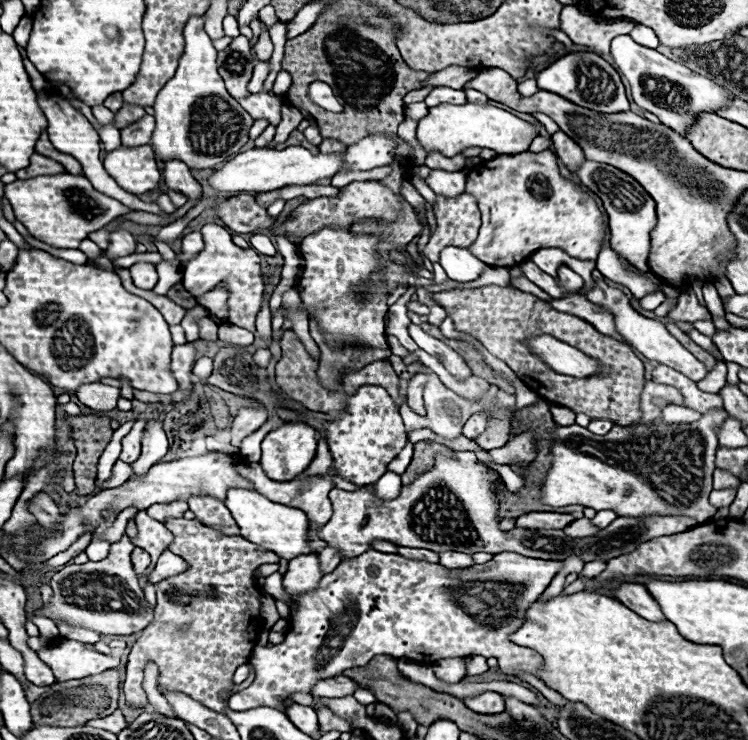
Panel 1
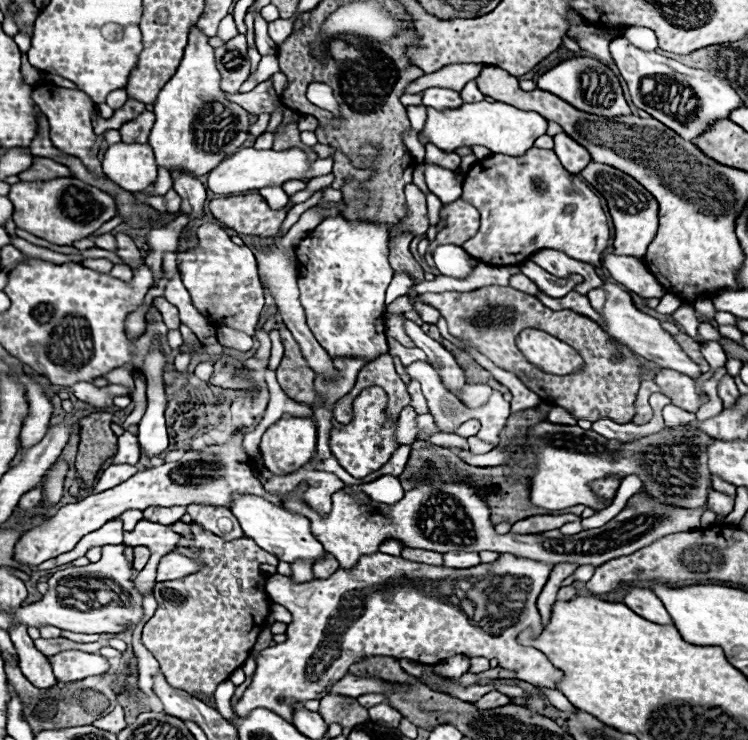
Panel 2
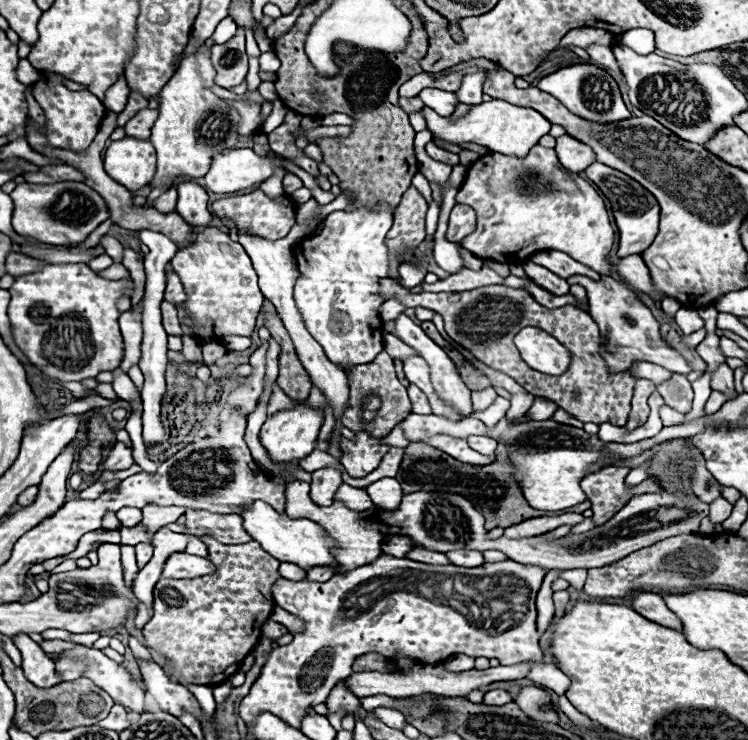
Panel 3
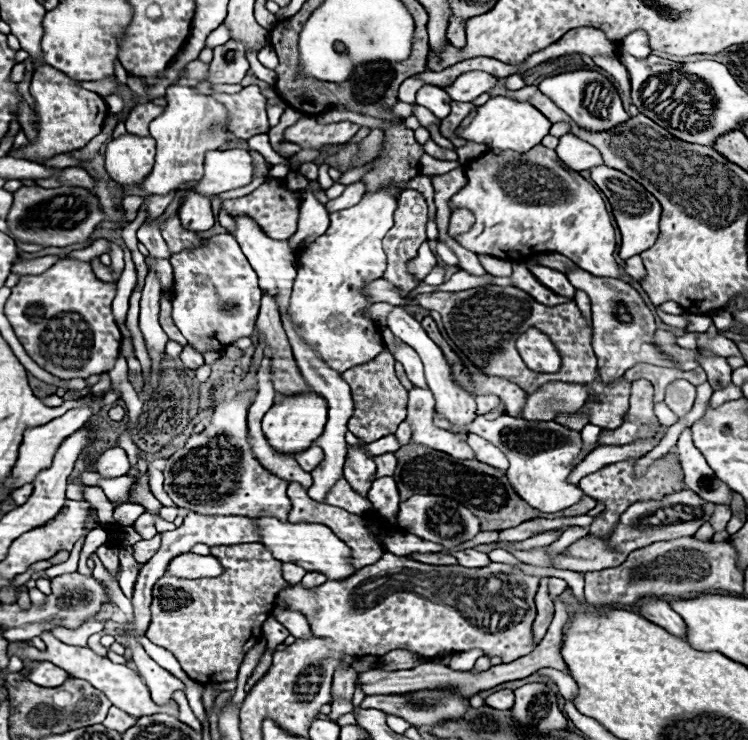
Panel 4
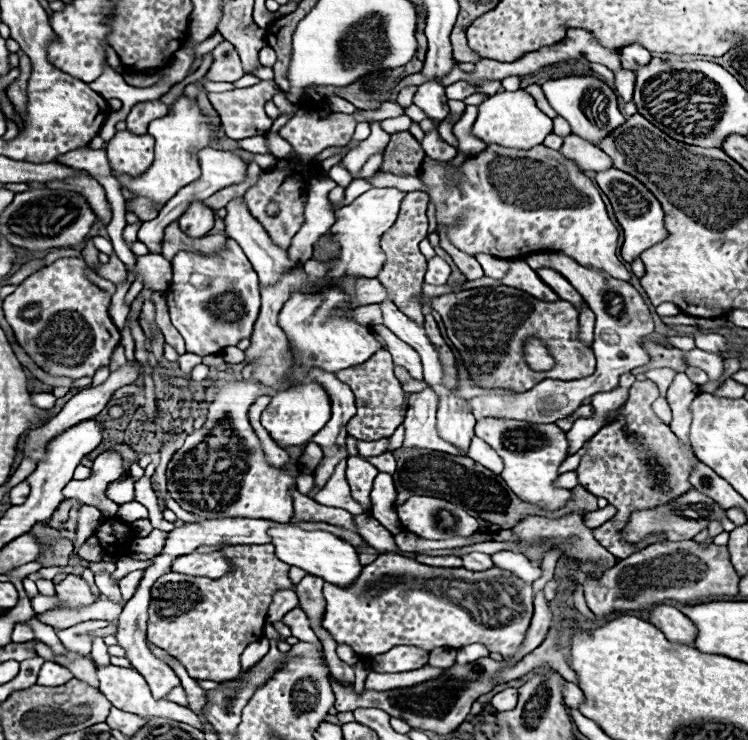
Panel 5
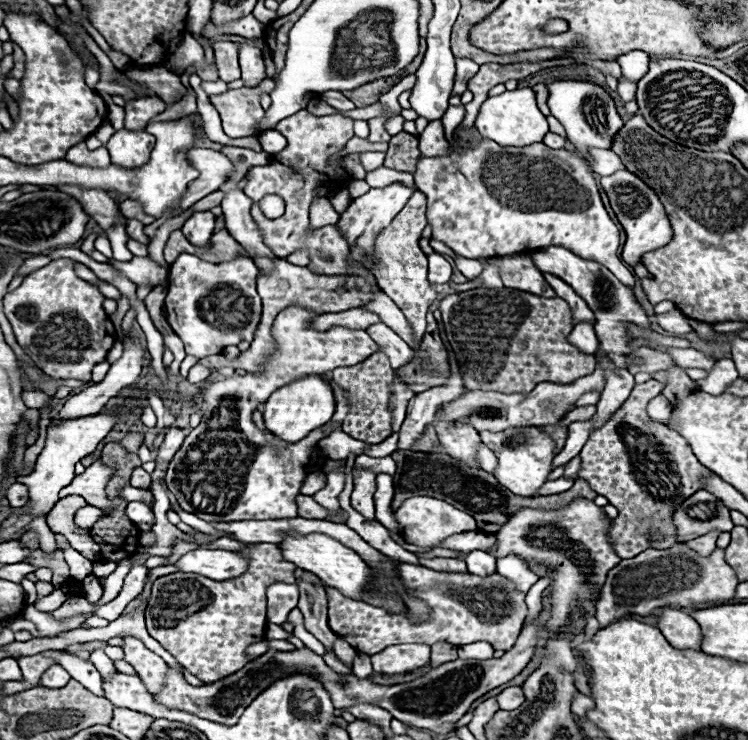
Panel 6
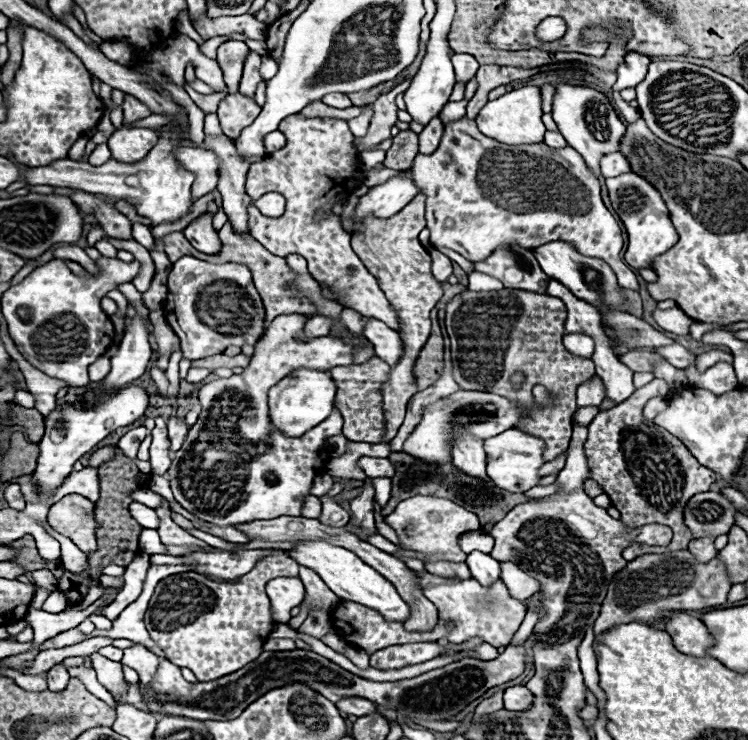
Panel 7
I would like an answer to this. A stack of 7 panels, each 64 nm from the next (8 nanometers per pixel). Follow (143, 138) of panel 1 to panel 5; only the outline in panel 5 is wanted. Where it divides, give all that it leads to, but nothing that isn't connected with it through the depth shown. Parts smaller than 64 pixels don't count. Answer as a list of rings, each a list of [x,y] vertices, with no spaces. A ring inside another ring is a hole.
[[[154,100],[154,102],[140,102],[136,104],[128,118],[126,118],[126,128],[134,134],[146,134],[146,128],[148,124],[160,118],[166,116],[169,112],[169,107],[166,104],[162,104],[160,100]]]

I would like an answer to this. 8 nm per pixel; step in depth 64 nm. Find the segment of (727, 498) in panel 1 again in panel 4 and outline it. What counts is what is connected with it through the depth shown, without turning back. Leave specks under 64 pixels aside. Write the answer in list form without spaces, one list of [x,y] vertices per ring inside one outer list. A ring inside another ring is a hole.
[[[716,504],[714,506],[714,514],[710,516],[710,524],[712,524],[712,528],[718,532],[718,530],[724,530],[726,528],[726,522],[730,520],[730,506],[726,506],[726,504]]]

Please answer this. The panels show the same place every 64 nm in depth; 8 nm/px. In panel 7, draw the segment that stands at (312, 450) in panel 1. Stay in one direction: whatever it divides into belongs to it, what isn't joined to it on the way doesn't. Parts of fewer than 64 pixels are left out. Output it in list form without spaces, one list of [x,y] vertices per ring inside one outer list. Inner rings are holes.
[[[302,368],[294,374],[286,376],[274,388],[270,388],[270,394],[268,394],[272,426],[276,426],[280,432],[284,432],[284,436],[302,436],[310,428],[324,422],[328,414],[332,414],[334,394],[336,394],[336,386],[326,372]]]

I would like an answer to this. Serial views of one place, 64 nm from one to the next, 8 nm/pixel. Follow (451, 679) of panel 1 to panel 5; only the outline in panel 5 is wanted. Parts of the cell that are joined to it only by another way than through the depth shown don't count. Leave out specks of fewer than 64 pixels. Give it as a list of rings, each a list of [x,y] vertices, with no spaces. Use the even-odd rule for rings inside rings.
[[[464,646],[458,650],[458,656],[456,656],[456,664],[470,664],[482,656],[490,656],[490,652],[484,648],[484,646]]]

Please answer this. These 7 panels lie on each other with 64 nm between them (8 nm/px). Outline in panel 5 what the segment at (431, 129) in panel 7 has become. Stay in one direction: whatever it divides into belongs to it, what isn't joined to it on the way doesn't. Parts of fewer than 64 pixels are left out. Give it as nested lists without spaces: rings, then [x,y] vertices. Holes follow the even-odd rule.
[[[436,130],[426,132],[426,136],[424,136],[424,140],[420,144],[422,144],[426,156],[430,156],[432,160],[444,160],[444,162],[448,162],[448,160],[452,160],[456,156],[456,148],[452,148],[450,144],[446,144],[438,136]]]

